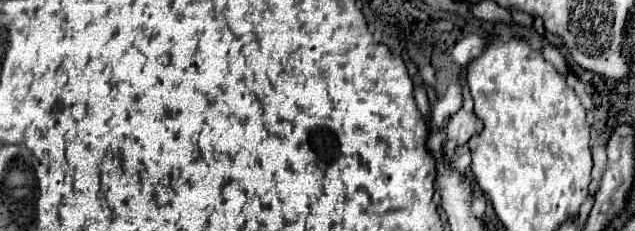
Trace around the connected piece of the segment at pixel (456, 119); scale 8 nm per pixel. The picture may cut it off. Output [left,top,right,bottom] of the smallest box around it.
[446,111,478,145]

